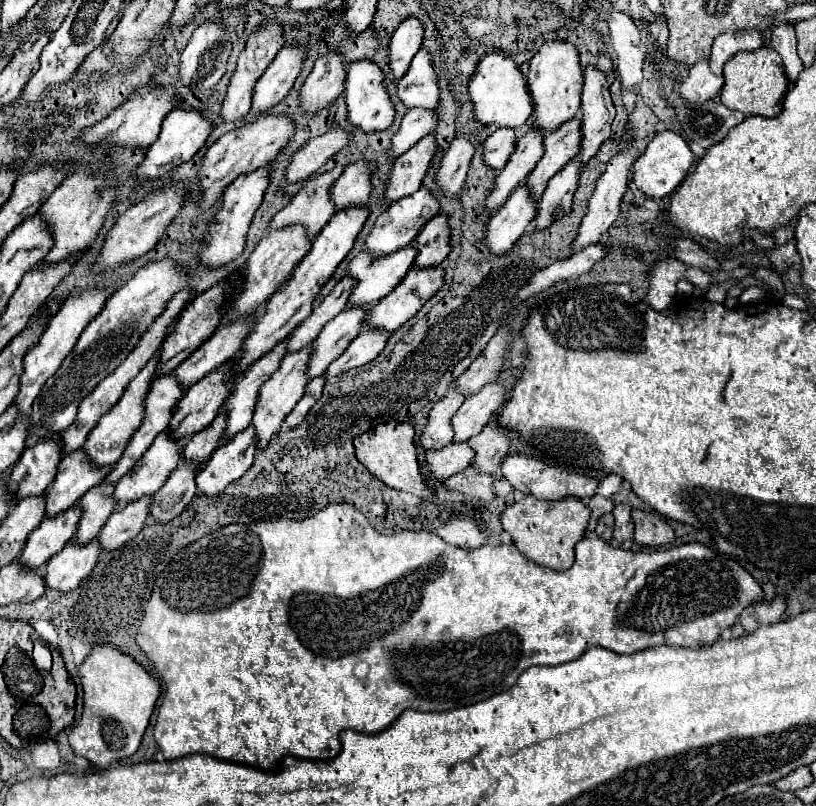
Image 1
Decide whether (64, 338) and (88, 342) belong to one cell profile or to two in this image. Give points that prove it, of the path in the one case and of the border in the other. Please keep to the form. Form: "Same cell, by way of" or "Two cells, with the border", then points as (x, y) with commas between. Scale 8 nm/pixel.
Two cells, with the border (42, 388), (46, 380), (60, 369), (63, 359), (72, 352), (84, 328), (96, 318), (99, 311), (104, 307), (104, 302), (112, 293)

